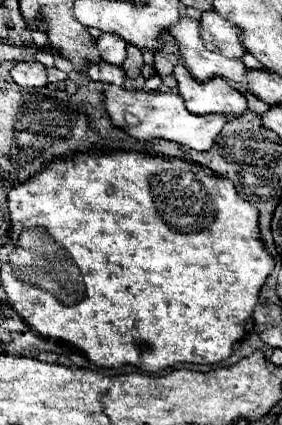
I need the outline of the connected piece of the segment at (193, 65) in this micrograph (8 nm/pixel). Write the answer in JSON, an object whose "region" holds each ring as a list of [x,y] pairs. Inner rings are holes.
{"region":[[[181,16],[177,24],[173,24],[173,28],[169,28],[167,32],[177,40],[181,58],[197,80],[209,80],[219,76],[245,86],[245,92],[249,92],[245,82],[245,64],[241,60],[229,60],[221,54],[207,50],[199,38],[197,20]]]}

